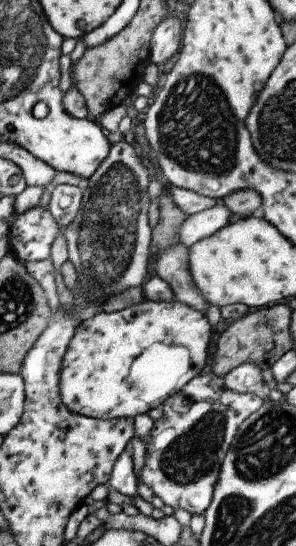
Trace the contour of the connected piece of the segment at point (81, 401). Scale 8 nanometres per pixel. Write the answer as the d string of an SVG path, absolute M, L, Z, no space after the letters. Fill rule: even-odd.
M144 299L119 312L96 313L77 326L63 356L59 384L61 402L71 412L95 420L133 419L142 412L157 408L203 372L209 360L211 327L204 312L176 300L163 302Z

